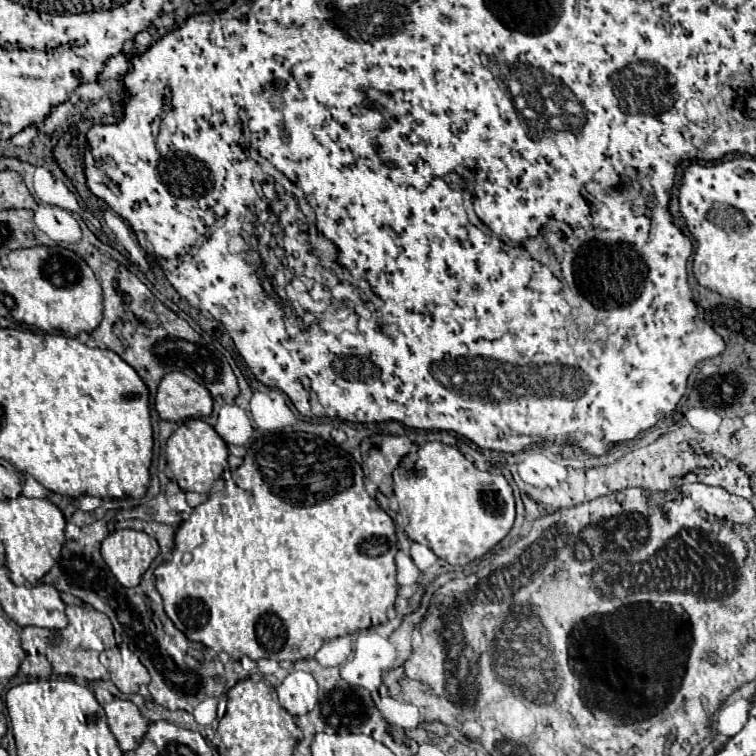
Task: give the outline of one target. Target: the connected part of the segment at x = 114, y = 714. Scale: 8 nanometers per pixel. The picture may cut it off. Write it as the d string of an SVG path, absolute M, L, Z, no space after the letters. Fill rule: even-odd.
M114 697L110 703L104 703L104 711L120 749L134 751L148 731L148 721L142 717L138 707L128 699Z

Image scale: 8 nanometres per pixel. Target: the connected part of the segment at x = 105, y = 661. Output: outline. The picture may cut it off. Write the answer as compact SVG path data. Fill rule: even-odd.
M128 647L106 649L100 655L100 663L108 669L112 683L122 693L138 693L140 685L150 683L148 669L140 663L140 659Z

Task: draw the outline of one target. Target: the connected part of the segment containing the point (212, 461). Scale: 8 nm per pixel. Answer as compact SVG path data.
M190 419L182 423L168 439L166 447L168 467L174 471L174 477L182 491L210 493L214 481L222 477L224 467L228 465L228 447L222 443L222 437L202 419Z

